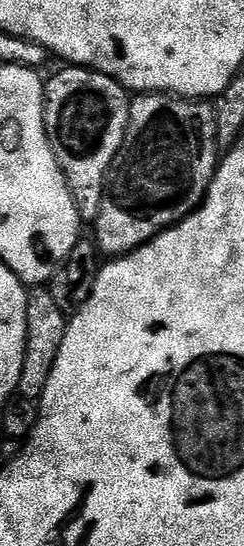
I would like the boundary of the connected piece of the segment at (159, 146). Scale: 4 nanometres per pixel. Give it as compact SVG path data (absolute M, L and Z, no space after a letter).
M139 94L136 99L131 102L125 140L107 173L101 208L93 223L93 241L107 256L131 254L138 246L144 246L163 230L176 226L190 216L203 203L221 154L217 145L214 105L203 100L176 98L170 94Z

